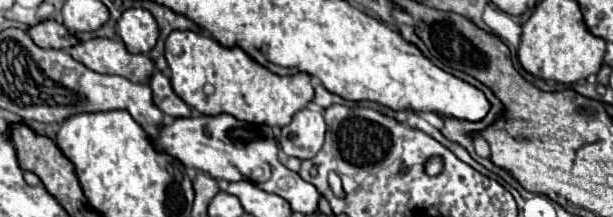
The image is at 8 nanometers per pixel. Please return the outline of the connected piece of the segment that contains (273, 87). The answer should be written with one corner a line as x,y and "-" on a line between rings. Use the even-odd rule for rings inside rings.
172,31
168,35
166,61
172,69
170,81
176,95
202,115
228,113
246,123
284,127
292,121
292,115
304,109
314,97
308,73
276,75
256,63
240,47
222,47
216,39
194,31
-
206,83
214,85
214,93
210,97
202,91

